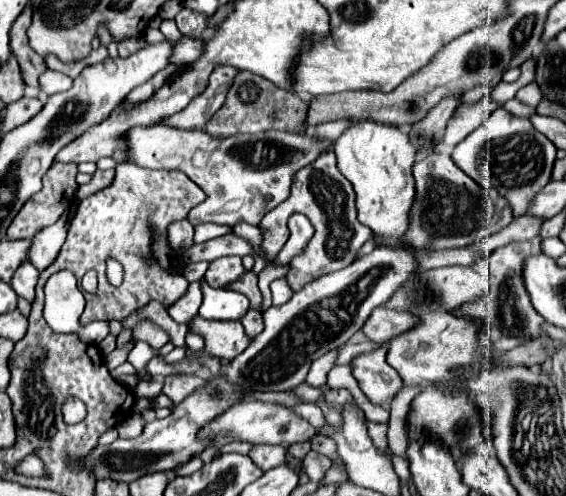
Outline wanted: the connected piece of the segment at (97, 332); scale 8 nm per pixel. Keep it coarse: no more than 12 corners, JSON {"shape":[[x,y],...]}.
{"shape":[[107,321],[77,329],[79,339],[93,345],[101,343],[109,333]]}

